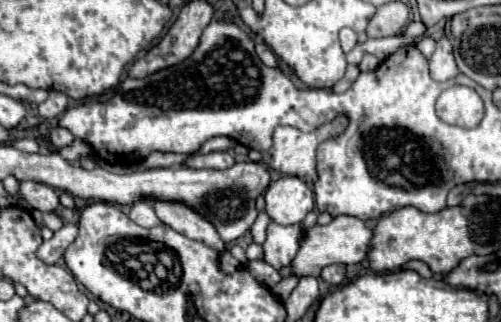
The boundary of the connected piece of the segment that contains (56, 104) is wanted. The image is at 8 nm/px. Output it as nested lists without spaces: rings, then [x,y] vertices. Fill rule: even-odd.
[[[48,91],[48,99],[38,105],[38,111],[44,119],[54,119],[54,117],[62,115],[66,111],[66,107],[68,107],[68,97],[64,93]]]

